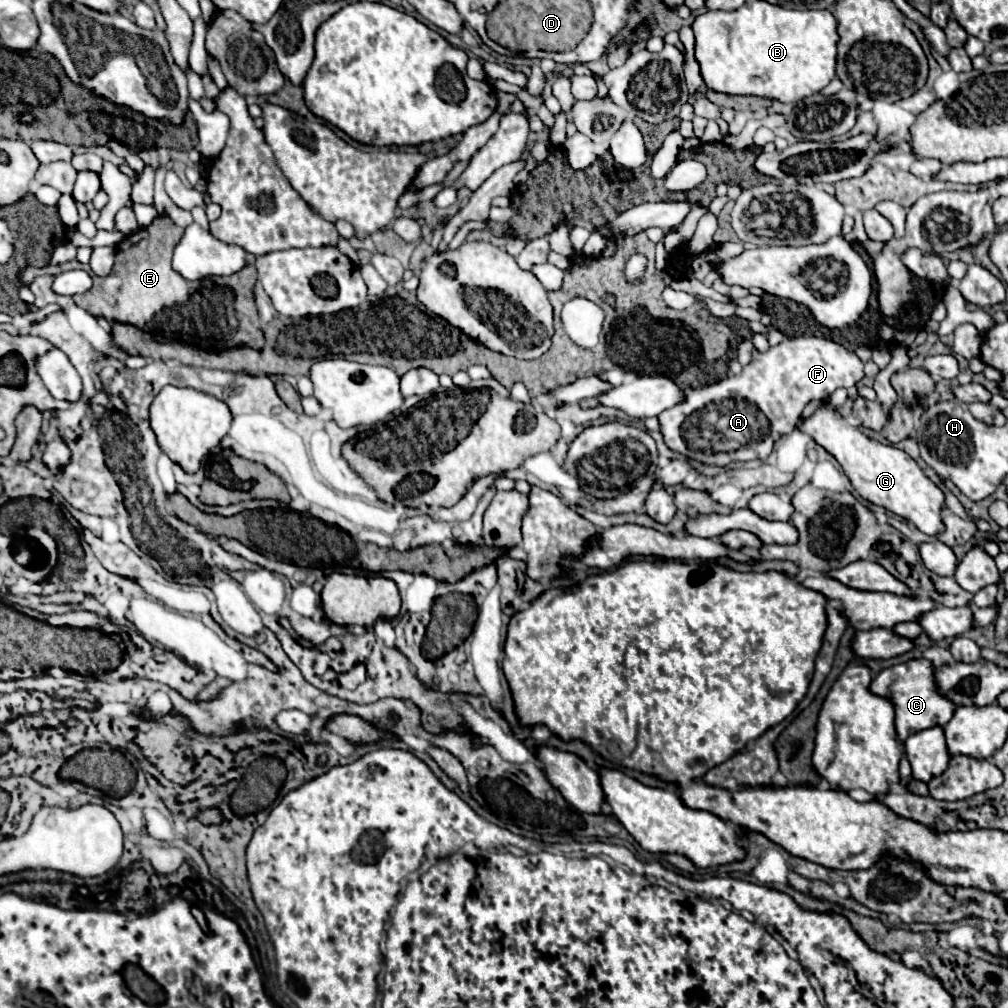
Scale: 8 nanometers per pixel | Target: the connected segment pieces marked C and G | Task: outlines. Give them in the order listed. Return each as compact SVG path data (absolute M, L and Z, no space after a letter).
M913 658L913 660L907 660L903 664L883 670L881 674L877 674L873 678L871 692L877 696L885 696L893 702L895 728L897 728L899 742L903 742L905 738L909 738L911 734L915 734L919 730L933 728L933 726L945 726L957 708L949 698L945 698L937 692L935 666L931 660L925 660L925 658Z
M817 408L809 418L801 418L797 422L797 430L809 434L841 464L861 498L907 518L929 536L935 536L943 530L939 516L939 510L943 506L943 492L921 472L921 468L907 452L865 436L857 426L849 424L833 408Z

